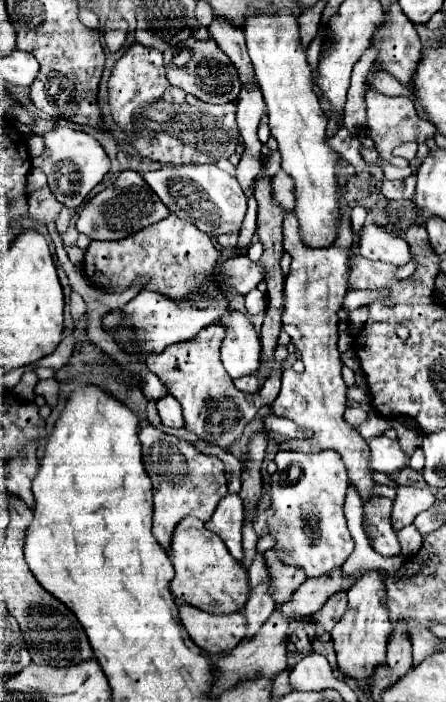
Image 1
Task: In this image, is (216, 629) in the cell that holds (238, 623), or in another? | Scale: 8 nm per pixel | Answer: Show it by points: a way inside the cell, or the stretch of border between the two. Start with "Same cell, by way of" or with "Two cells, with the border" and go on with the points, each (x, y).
Same cell, by way of (227, 623)

